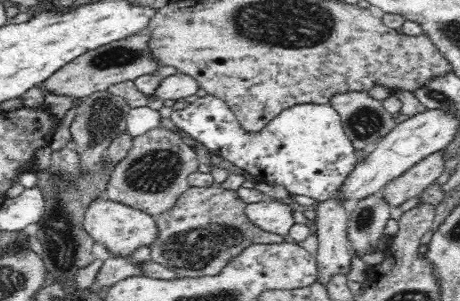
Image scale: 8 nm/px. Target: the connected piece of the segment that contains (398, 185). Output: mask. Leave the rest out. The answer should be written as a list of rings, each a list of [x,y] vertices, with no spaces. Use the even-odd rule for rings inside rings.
[[[444,150],[426,156],[408,169],[404,174],[394,178],[381,189],[380,195],[392,206],[400,206],[406,200],[418,196],[436,178],[442,176],[444,171]]]

